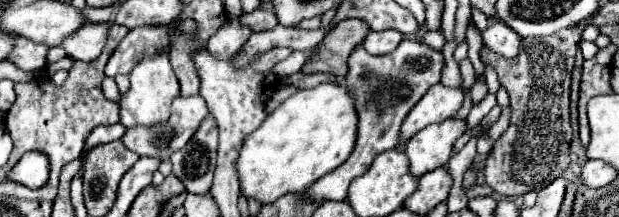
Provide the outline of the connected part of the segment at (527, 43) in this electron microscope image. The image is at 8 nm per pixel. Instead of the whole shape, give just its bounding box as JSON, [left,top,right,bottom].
[480,26,582,196]

